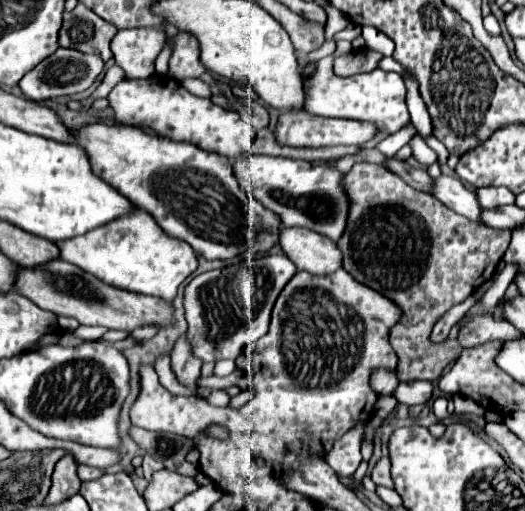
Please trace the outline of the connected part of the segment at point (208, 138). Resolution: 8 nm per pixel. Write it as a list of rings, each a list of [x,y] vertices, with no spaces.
[[[158,74],[144,80],[122,80],[108,94],[108,102],[118,124],[152,128],[160,136],[180,142],[192,142],[194,146],[200,146],[200,150],[216,152],[230,160],[250,152],[250,146],[256,140],[256,130],[252,128],[252,124],[242,122],[242,116],[236,110],[226,110],[222,106],[216,106],[210,98],[190,94],[178,80],[170,76]]]

